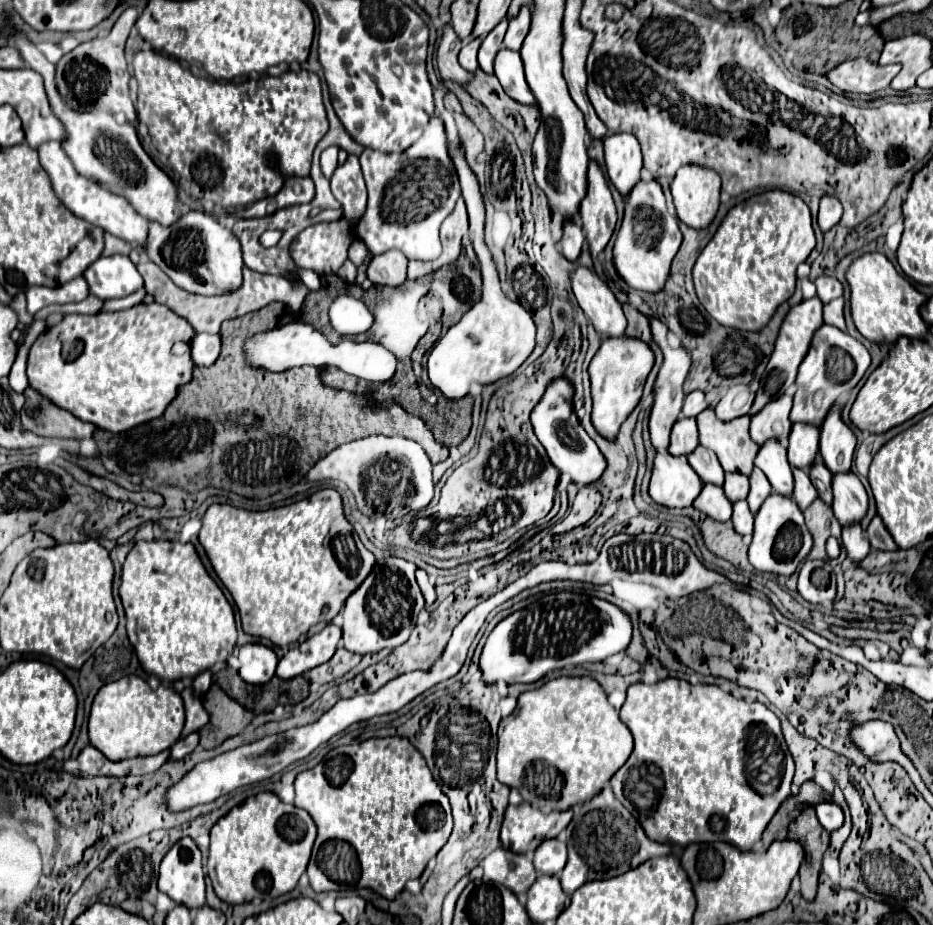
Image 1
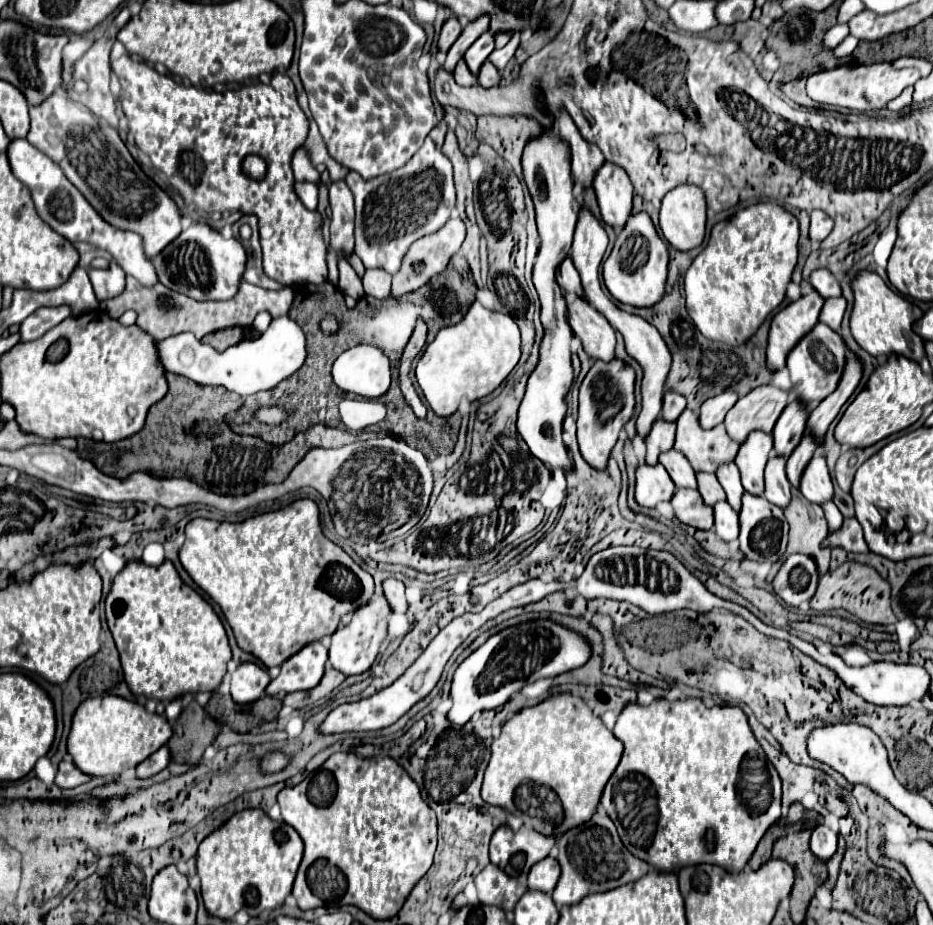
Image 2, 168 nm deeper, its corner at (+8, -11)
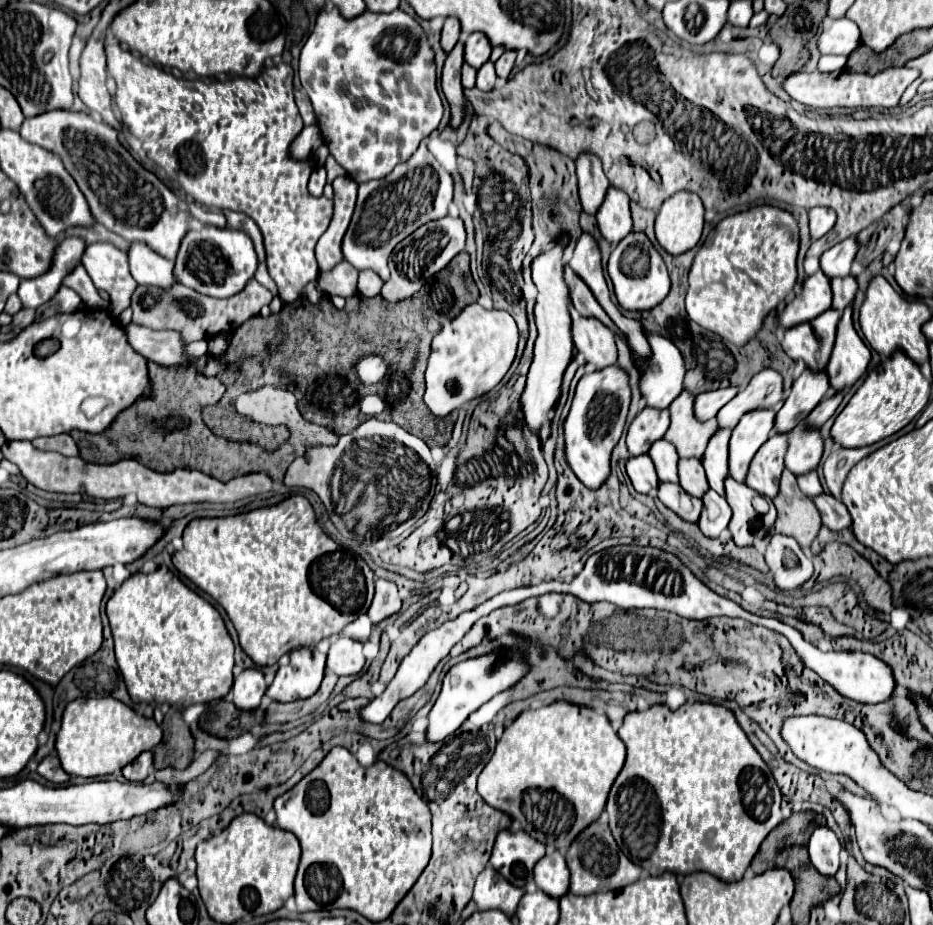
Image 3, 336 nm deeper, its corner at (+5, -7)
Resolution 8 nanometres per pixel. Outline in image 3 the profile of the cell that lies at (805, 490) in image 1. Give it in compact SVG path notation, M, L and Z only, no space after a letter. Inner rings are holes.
M785 433L771 435L761 445L761 449L755 453L755 457L749 465L745 485L767 499L777 495L777 481L781 477L781 469L785 467L785 463L783 463L785 461L785 445L787 445Z

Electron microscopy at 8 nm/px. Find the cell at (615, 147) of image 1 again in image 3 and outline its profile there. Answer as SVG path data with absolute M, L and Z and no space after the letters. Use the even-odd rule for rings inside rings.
M609 187L605 203L597 213L597 227L601 235L615 247L625 235L633 231L631 227L631 211L629 211L629 197L619 189Z

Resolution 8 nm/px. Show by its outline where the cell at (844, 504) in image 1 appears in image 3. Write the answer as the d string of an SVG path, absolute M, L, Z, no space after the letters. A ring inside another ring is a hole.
M805 421L789 431L789 445L785 453L785 467L793 473L807 473L819 465L823 453L823 439L819 427L807 427Z

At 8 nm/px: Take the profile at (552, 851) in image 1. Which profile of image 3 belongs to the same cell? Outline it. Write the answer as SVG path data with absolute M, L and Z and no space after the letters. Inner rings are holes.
M561 853L545 855L535 865L535 883L549 897L563 897L569 891L569 869Z

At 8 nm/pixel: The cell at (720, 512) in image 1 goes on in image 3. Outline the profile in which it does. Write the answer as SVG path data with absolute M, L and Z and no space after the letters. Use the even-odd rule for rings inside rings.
M659 483L657 497L665 507L689 523L695 523L701 515L701 499L689 497L689 493L685 493L677 483Z

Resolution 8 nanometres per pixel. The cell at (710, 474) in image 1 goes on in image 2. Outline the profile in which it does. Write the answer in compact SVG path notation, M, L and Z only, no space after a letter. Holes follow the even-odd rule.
M672 449L670 453L662 453L660 463L666 467L666 471L670 473L672 481L676 483L676 487L690 487L690 489L698 489L698 479L696 479L696 471L692 469L690 461L676 449Z

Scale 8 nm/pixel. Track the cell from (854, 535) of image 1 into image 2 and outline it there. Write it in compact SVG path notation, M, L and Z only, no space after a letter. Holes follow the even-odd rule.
M826 503L826 505L822 505L822 509L824 509L824 515L826 515L826 521L828 521L830 531L832 531L832 533L840 531L840 527L842 527L842 523L844 523L844 517L842 517L842 513L838 511L838 507L836 507L834 503Z

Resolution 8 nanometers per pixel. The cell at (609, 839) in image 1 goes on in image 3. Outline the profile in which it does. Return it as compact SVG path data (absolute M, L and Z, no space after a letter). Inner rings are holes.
M595 821L595 825L589 825L569 847L567 851L567 865L571 871L571 887L569 891L575 895L591 895L591 893L605 893L623 889L631 883L635 883L641 875L641 867L633 865L621 849L617 849L613 835L609 833L607 823Z

